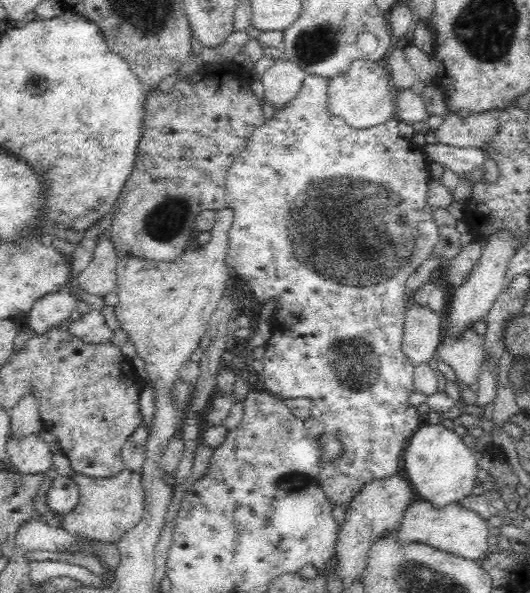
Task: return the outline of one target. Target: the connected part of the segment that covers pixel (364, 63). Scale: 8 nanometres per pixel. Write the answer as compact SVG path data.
M356 58L346 71L329 79L327 94L328 111L344 118L349 127L368 129L395 117L395 89L383 61Z

